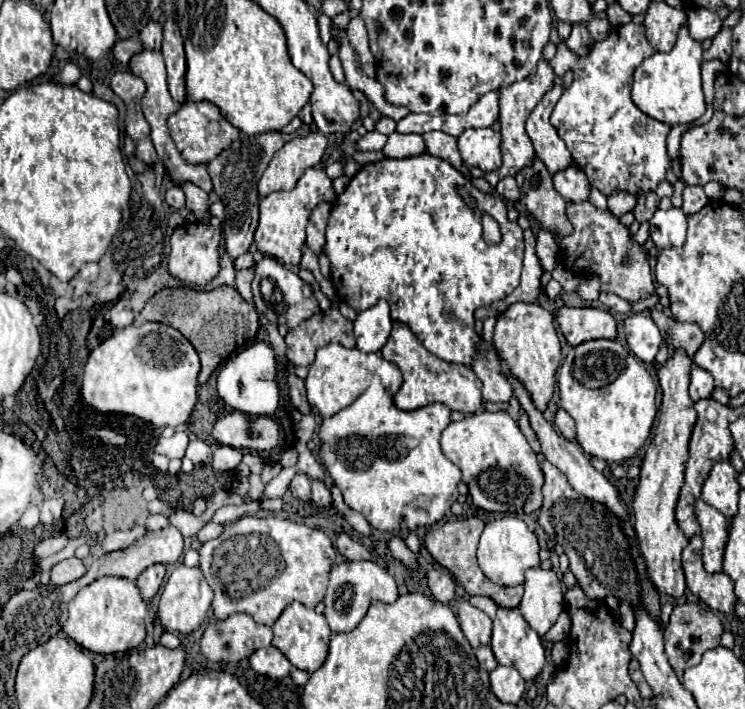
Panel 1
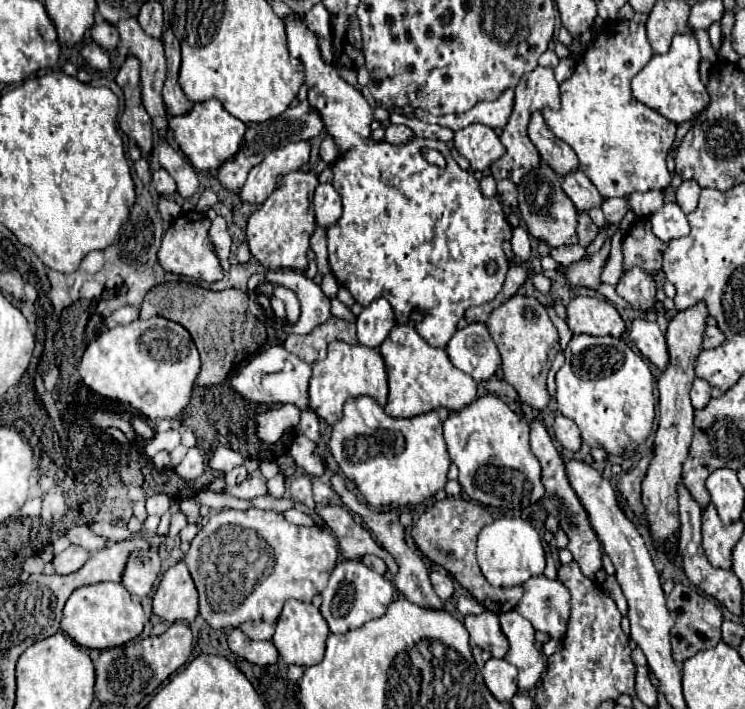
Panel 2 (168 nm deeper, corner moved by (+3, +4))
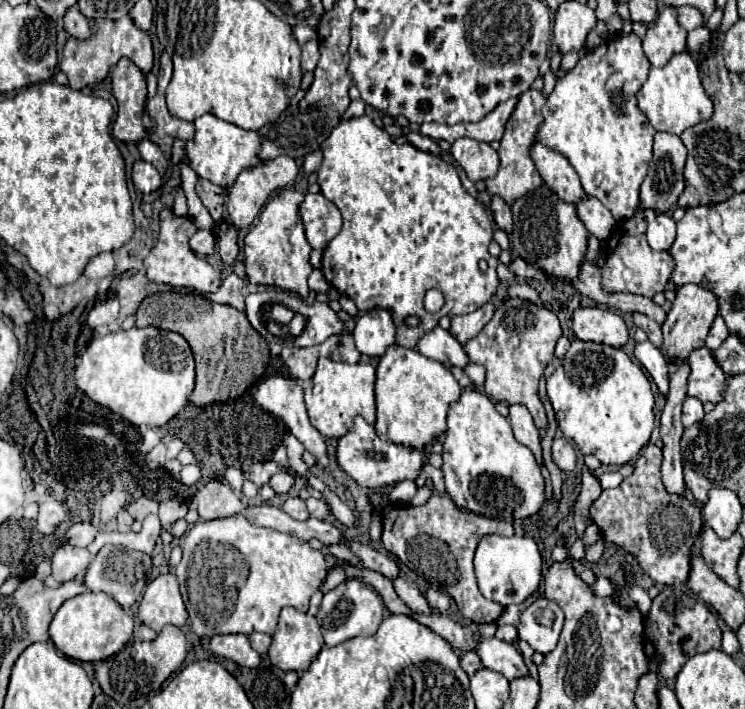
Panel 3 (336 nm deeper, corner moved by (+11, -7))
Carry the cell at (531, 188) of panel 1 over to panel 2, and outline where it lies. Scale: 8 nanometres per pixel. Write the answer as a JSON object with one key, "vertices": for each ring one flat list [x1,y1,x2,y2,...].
{"vertices":[[547,163,533,169,519,183,519,211,527,225,529,235,533,235,539,241,545,241,551,249,579,243,577,239,577,215,579,213,573,201,561,189,561,179,555,175,555,171]]}

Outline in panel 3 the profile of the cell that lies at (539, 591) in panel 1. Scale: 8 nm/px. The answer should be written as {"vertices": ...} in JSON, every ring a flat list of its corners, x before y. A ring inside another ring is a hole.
{"vertices":[[539,598,529,608,525,608,517,624,519,640,525,640,535,652,541,652,541,654,549,654,557,646,561,628,563,628,563,612,557,602,547,598],[545,608,551,610,553,616,547,618,547,624,543,626,537,614,539,610,545,610]]}

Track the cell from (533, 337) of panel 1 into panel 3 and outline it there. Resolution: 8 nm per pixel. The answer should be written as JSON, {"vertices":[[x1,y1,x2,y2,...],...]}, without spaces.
{"vertices":[[511,298,497,306,491,322,465,344,465,352,475,364,485,366,485,394,489,398,495,402,507,402,509,406,523,404,531,412,535,426,543,428,547,424,547,416,537,394,537,384,545,366,553,360,559,336,561,326,551,310,519,298]]}

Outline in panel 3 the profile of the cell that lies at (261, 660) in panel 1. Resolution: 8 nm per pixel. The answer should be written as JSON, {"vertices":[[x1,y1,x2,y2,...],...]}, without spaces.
{"vertices":[[243,634,213,636,211,638,211,652,215,656,229,658,245,668,257,668,261,664,261,656,249,646,247,636,243,636]]}

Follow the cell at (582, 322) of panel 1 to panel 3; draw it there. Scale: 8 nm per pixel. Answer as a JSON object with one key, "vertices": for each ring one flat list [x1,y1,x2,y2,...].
{"vertices":[[579,308,571,316,571,330,575,338,585,342,597,342,607,344,613,348,621,348,627,338,627,326,623,318,607,308]]}

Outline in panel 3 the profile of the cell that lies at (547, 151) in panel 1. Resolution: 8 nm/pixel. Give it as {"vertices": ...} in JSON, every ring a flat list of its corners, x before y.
{"vertices":[[533,142,531,146,531,158,535,162,535,168,539,170,541,178,545,180,545,184,565,202,577,202,581,198,585,198,585,190,581,188,579,176,573,170,573,166,569,164,569,160,543,146,541,142]]}

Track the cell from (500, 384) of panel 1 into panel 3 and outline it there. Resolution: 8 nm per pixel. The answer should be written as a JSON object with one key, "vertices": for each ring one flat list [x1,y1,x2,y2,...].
{"vertices":[[439,326,421,338,417,350,423,356,433,358,441,364,451,364,457,368,467,368,471,364,469,356,465,356,463,344,457,342,455,336,451,336,447,330,443,330]]}

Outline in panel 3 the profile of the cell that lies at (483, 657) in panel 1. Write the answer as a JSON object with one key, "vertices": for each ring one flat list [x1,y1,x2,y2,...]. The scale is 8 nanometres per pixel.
{"vertices":[[471,650,471,652,463,652,461,654,461,668,469,674,469,676,473,676,479,668,481,668,481,660,479,660,479,656]]}

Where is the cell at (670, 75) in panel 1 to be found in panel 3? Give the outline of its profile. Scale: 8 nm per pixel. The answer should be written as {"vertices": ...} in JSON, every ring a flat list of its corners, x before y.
{"vertices":[[687,52,673,54,669,64,665,64,663,68,651,68,647,82,637,92,637,106,655,130,675,136,681,136,687,128,699,124,701,120,709,120,713,114,713,102,701,86,699,68]]}

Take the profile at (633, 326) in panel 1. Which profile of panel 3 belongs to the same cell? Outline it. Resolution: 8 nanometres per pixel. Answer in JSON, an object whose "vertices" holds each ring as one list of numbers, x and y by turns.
{"vertices":[[645,340,645,342,637,342,633,354,639,360,639,364,651,374,651,378,657,384,659,392,667,394,667,390,669,390,669,372,667,372,667,358,661,354,661,350,655,348,649,340]]}

